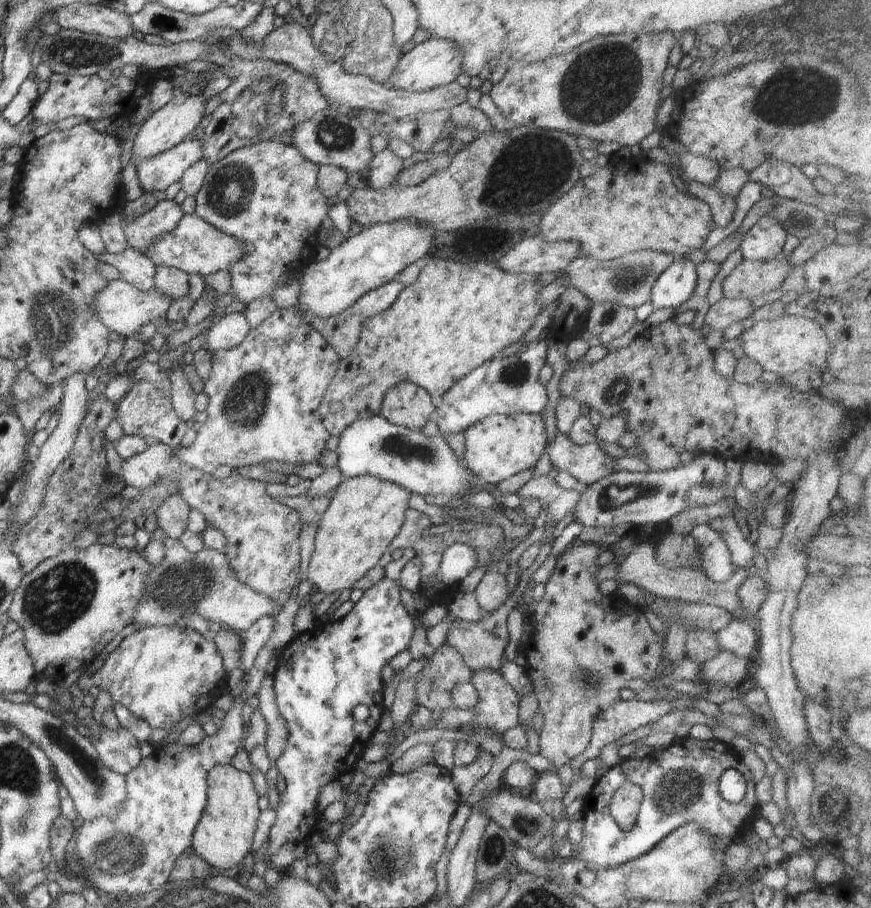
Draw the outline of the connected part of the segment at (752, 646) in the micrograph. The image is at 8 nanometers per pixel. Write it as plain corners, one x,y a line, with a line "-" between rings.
733,620
726,628
716,633
716,640
722,652
752,659
759,644
759,635
749,623

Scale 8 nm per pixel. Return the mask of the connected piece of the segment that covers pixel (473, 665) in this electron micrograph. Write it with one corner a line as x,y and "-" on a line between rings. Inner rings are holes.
513,590
510,593
510,598
506,601
506,604
494,612
494,614
487,613
478,622
469,622
459,617
451,616
450,630
446,632
445,644
450,644
454,650
457,650
462,656
462,660
466,663
466,666
470,668
472,672
478,672
478,670
496,670
501,672
501,659
504,655
504,650
508,644
508,615
515,608
520,610
519,605
523,601
522,590

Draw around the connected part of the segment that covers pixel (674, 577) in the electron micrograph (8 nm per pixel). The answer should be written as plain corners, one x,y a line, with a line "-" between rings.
642,542
640,546
632,551
625,559
620,560
617,575
614,580
620,584
635,584
638,588
643,589
655,597
662,599
679,599
690,603
704,603
714,605
726,609
730,614
734,614
736,618
742,616
742,608
740,608
740,600
738,600
738,587
743,580
749,575
750,570
746,568
735,569
732,576
722,584
712,582
703,570
698,568
664,568
656,562
654,544
646,544

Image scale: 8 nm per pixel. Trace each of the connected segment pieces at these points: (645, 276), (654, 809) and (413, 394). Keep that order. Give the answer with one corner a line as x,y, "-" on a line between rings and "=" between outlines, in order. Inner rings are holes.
650,249
632,251
609,261
599,261
581,254
572,260
560,274
558,284
562,288
576,286
576,290
584,292
594,305
602,304
602,302
616,302
620,306
637,309
651,300
651,289
658,275
678,260
679,256
=
688,735
673,738
663,749
646,758
629,759
613,766
597,780
584,802
584,830
582,840
577,844
580,850
573,853
573,858
592,862
598,868
612,868
634,860
650,852
670,832
690,822
696,822
714,840
730,837
734,841
750,833
758,815
755,783
750,770
738,758
738,753
718,739
698,740
-
726,768
736,768
744,776
746,796
738,804
730,804
720,796
718,784
-
626,782
640,786
644,798
636,825
631,830
622,830
610,814
612,796
=
412,382
392,386
382,400
381,416
408,429
422,429
436,411
436,400

